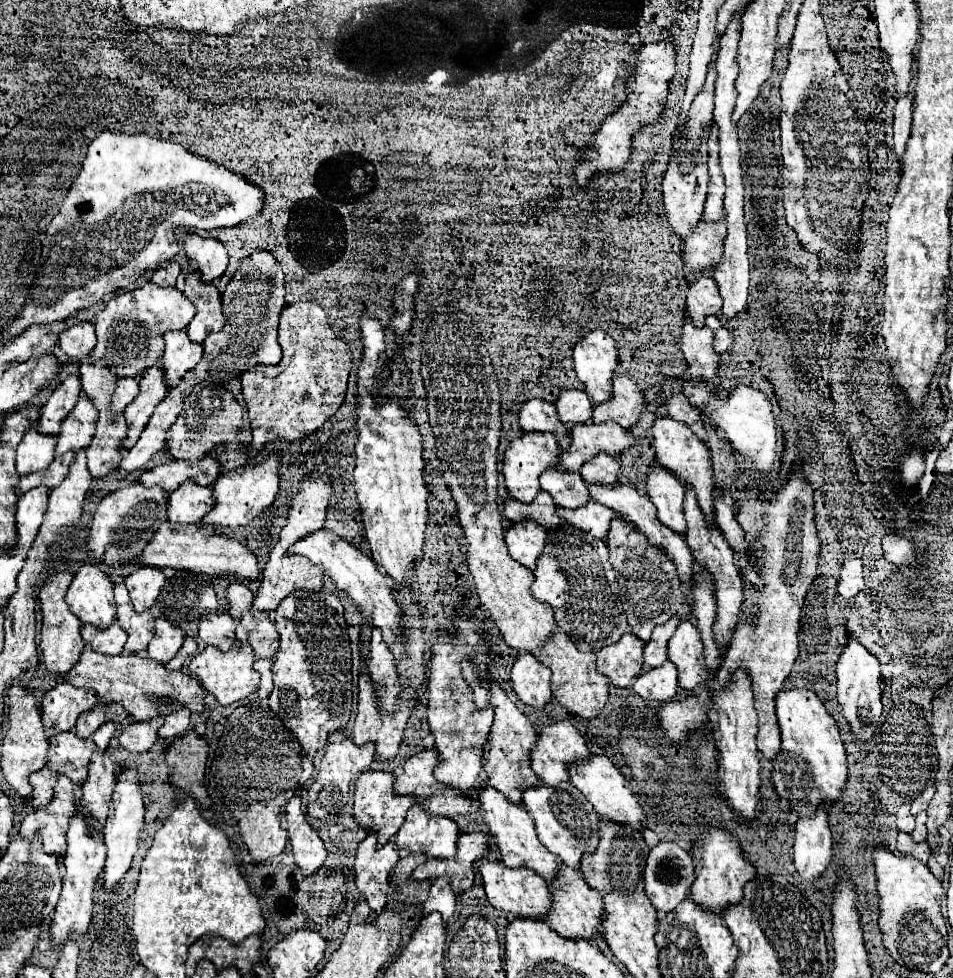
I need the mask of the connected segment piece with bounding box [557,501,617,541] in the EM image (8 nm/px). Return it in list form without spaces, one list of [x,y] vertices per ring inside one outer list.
[[[589,501],[585,507],[577,507],[573,511],[565,511],[563,507],[557,507],[557,513],[571,523],[573,527],[579,527],[587,533],[591,533],[597,539],[607,539],[607,531],[609,531],[609,523],[613,517],[617,517],[617,513],[597,501]]]

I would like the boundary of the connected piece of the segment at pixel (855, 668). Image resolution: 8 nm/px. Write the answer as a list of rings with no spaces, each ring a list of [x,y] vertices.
[[[849,635],[847,645],[841,651],[839,661],[837,661],[837,699],[841,703],[843,715],[849,721],[853,733],[863,741],[869,741],[881,725],[883,687],[885,687],[885,681],[883,681],[883,675],[879,671],[879,659],[873,653],[869,653],[855,637]]]

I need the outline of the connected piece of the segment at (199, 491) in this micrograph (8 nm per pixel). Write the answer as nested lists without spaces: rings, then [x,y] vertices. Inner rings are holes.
[[[183,483],[177,491],[169,493],[167,515],[171,523],[201,523],[203,517],[213,507],[211,487],[201,487],[199,483]]]

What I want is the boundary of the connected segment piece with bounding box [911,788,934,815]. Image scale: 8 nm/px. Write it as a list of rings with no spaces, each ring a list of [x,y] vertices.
[[[934,788],[926,789],[913,803],[911,803],[911,813],[913,815],[917,815],[917,813],[921,813],[921,811],[925,811],[927,809],[927,805],[929,805],[929,799],[934,795]]]

